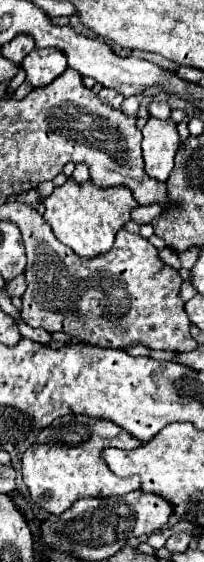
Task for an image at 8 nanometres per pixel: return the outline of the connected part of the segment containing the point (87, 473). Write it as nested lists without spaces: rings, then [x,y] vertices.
[[[60,416],[44,428],[36,442],[22,456],[22,480],[30,490],[30,502],[52,514],[70,508],[78,498],[108,498],[122,496],[140,488],[140,478],[120,478],[112,474],[100,458],[102,448],[136,448],[142,442],[130,436],[120,426],[88,416]]]

